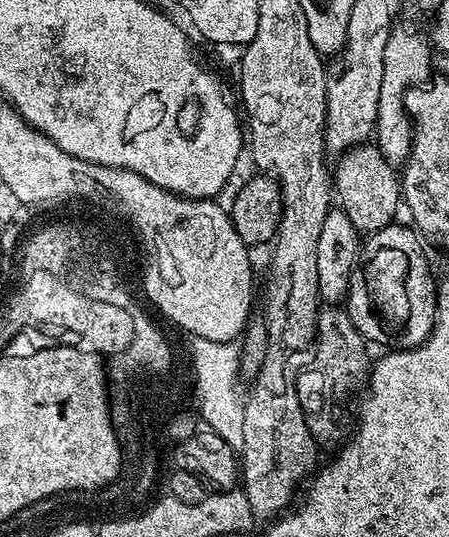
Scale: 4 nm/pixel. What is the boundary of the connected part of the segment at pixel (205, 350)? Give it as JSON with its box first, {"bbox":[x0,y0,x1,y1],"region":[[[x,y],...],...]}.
{"bbox":[192,338,245,451],"region":[[[198,338],[192,343],[192,381],[197,381],[197,406],[199,416],[227,440],[227,444],[235,451],[243,448],[243,416],[245,403],[243,394],[237,391],[237,374],[241,370],[241,354],[236,341],[212,342],[206,338]]]}

